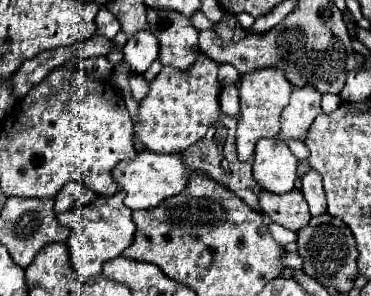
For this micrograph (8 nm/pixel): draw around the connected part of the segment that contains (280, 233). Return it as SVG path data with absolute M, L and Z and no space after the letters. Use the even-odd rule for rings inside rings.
M282 228L282 230L270 230L270 234L272 234L272 238L274 238L278 244L282 244L282 246L296 240L296 232L286 230L286 228Z

